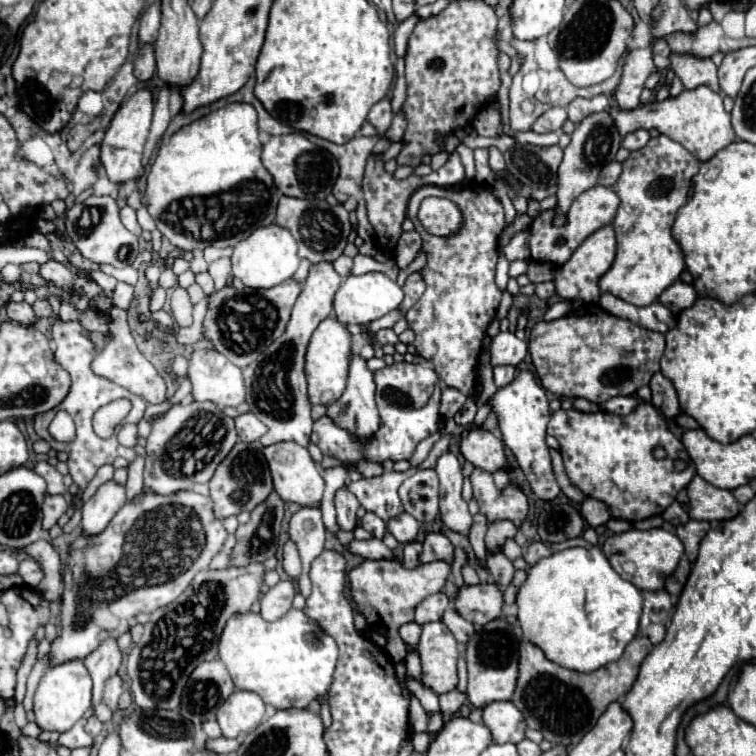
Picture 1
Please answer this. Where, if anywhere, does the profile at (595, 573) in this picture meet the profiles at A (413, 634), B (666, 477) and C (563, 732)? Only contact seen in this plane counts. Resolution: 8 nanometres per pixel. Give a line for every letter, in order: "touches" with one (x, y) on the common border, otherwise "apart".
A: apart
B: apart
C: touches (578, 670)

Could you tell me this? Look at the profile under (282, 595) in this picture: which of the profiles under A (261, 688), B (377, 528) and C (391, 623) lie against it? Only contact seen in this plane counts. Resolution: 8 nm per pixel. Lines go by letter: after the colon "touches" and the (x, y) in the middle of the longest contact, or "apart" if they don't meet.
A: touches (274, 619)
B: apart
C: apart

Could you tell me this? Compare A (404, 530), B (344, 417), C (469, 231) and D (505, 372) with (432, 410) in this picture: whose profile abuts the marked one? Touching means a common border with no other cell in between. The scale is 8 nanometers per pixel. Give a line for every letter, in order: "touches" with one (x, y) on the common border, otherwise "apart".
A: apart
B: touches (377, 411)
C: touches (434, 372)
D: apart

